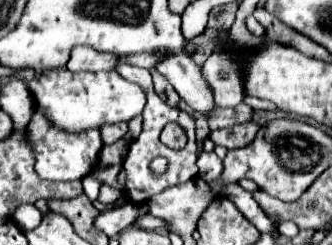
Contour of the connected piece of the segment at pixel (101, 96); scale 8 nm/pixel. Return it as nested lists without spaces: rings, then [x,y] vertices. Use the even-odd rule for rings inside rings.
[[[59,67],[35,77],[29,83],[29,93],[33,95],[35,107],[49,119],[49,123],[67,133],[83,133],[103,125],[131,121],[145,107],[143,89],[123,79],[117,71],[73,73],[65,67]]]

